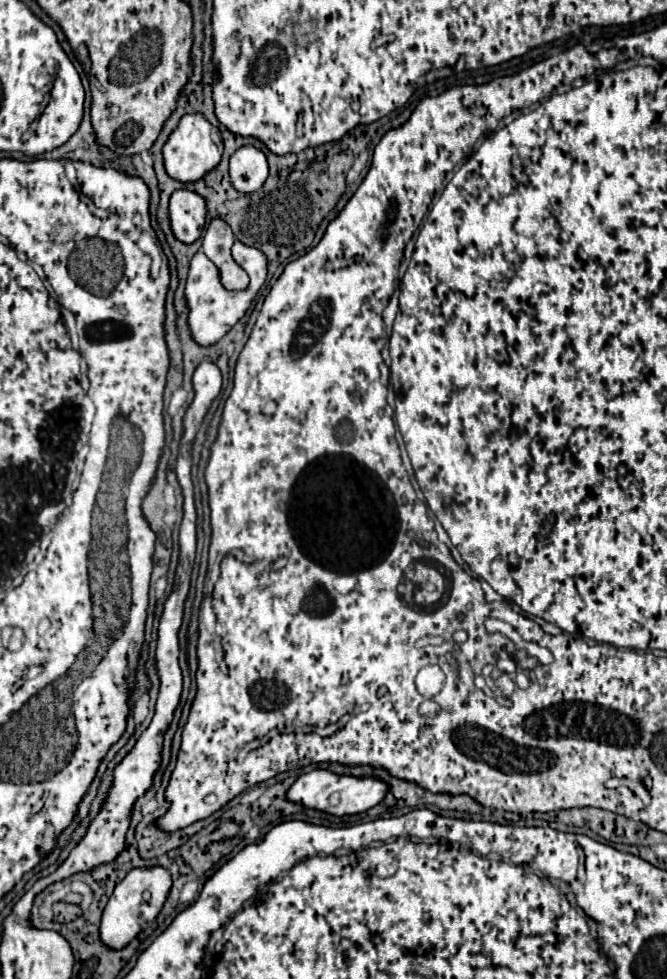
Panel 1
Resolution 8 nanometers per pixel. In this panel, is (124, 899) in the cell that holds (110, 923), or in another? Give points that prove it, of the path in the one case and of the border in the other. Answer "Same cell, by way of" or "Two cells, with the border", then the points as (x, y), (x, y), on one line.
Same cell, by way of (118, 911)

